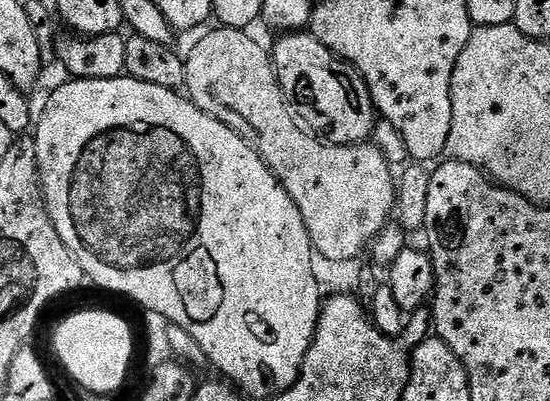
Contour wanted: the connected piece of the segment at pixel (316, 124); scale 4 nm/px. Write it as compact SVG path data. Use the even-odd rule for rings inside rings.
M286 32L279 38L282 39L275 44L274 50L272 46L274 71L286 102L294 111L299 123L319 139L335 146L357 146L365 143L369 139L366 137L374 130L376 111L370 89L366 87L361 72L348 65L342 58L337 58L328 48L324 48L324 44L320 44L320 40L316 40L309 32Z

